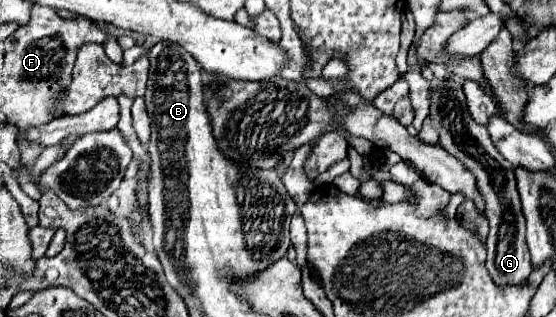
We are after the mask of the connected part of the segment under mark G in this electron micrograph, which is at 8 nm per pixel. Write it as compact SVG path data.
M458 78L450 80L446 86L432 90L432 104L430 104L430 118L434 128L440 134L440 146L444 146L452 156L456 156L478 180L478 190L486 198L486 218L490 222L490 234L486 240L486 268L494 284L498 286L522 286L528 282L532 272L530 252L526 246L526 220L522 216L520 198L516 190L516 176L514 168L506 158L496 150L490 140L490 134L484 126L478 126L466 106L466 96Z

